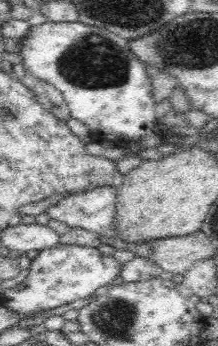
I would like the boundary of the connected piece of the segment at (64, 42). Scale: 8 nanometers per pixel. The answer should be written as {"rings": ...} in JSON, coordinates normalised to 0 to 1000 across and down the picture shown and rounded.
{"rings":[[[211,61],[174,75],[142,75],[138,92],[87,116],[87,156],[106,194],[202,237],[257,251],[317,306],[330,341],[367,347],[404,364],[422,384],[505,410],[619,410],[702,382],[725,350],[706,338],[711,292],[697,289],[697,220],[670,214],[665,185],[606,156],[592,116],[450,81],[440,75],[349,64]]]}

